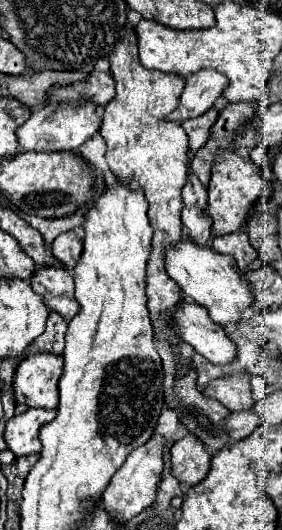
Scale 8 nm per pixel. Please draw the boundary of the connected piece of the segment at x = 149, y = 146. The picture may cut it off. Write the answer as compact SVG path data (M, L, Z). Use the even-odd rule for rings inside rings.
M126 22L126 34L116 44L110 60L110 72L116 80L116 96L104 108L100 136L106 140L106 162L116 178L130 182L134 188L142 188L148 200L148 218L154 230L152 250L146 270L146 296L148 310L154 324L168 326L168 312L182 300L178 286L164 270L164 250L180 240L182 224L186 234L200 246L210 240L210 216L206 214L206 188L188 168L188 138L180 122L172 122L166 116L176 108L176 100L184 90L184 78L176 74L164 74L148 70L138 58L138 38L132 22ZM182 188L182 196L180 196ZM184 202L184 210L182 210ZM182 212L182 220L180 220Z

